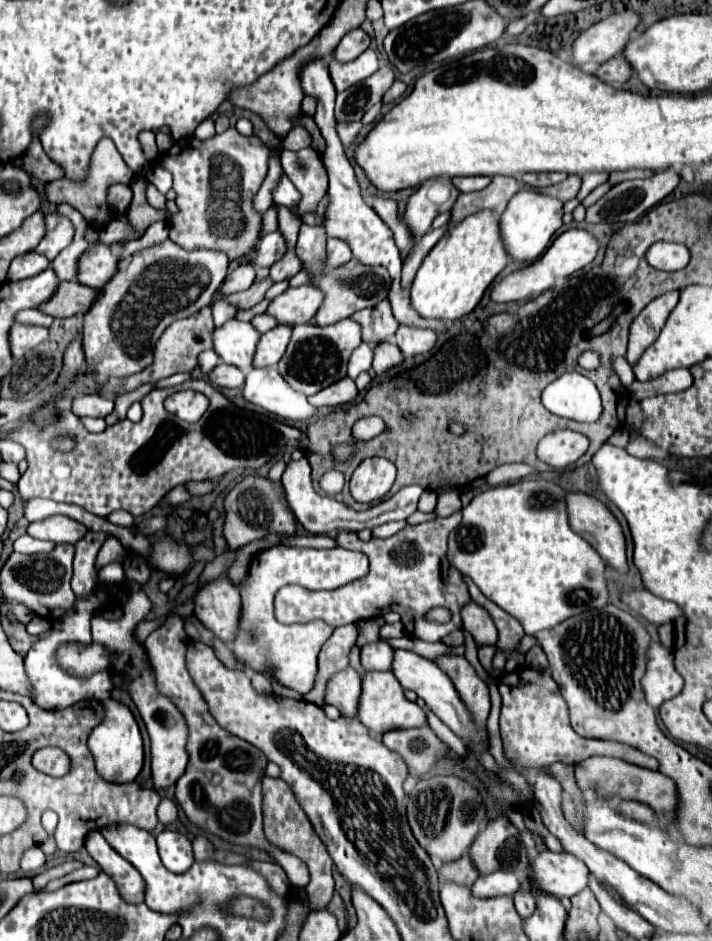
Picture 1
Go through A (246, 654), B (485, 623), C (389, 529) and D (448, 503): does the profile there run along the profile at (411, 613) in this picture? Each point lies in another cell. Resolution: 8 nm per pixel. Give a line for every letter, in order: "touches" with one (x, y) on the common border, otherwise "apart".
A: touches (319, 589)
B: touches (460, 613)
C: touches (392, 535)
D: touches (449, 514)

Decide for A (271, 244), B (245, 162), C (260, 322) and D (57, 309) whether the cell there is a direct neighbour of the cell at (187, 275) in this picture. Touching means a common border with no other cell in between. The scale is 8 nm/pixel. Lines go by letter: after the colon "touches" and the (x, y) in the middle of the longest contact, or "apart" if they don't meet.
A: apart
B: touches (200, 249)
C: apart
D: touches (92, 303)

